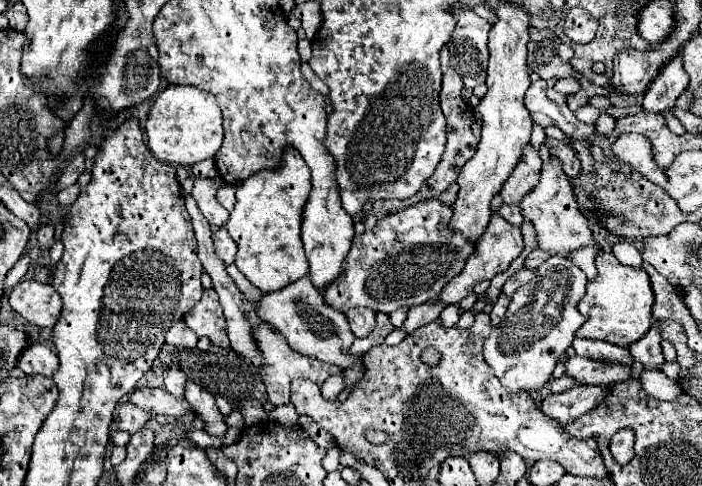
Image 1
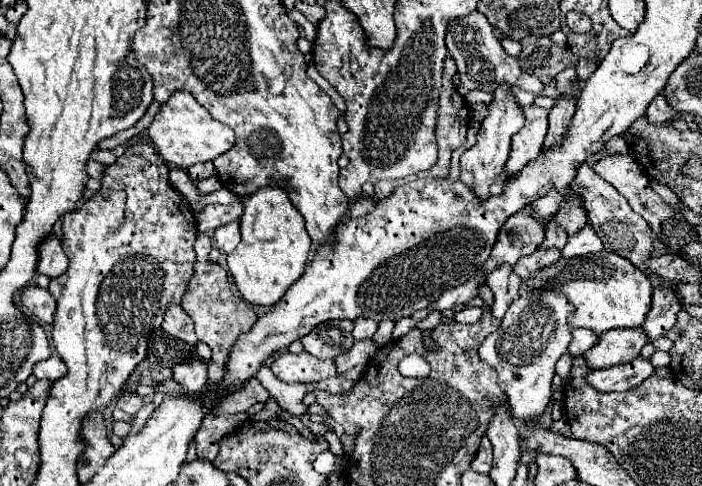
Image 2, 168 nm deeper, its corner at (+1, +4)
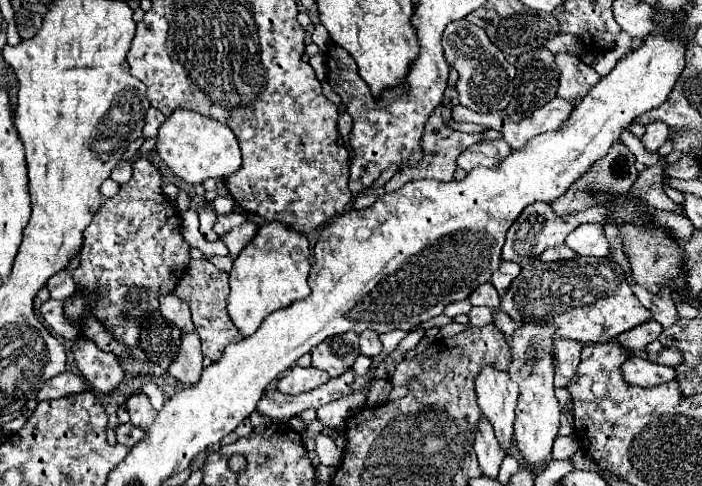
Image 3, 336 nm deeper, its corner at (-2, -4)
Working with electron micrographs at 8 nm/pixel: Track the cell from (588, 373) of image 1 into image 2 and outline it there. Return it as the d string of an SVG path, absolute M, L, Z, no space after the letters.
M641 327L631 331L609 331L599 337L599 343L583 353L589 369L607 369L615 365L625 365L639 357L643 345L649 343Z

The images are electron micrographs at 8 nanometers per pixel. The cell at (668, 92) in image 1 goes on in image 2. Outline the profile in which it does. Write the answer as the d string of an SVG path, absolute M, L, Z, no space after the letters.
M657 95L651 103L649 103L649 109L647 109L647 119L653 121L653 123L663 123L663 121L671 121L675 117L677 109L671 107L665 99L665 95Z

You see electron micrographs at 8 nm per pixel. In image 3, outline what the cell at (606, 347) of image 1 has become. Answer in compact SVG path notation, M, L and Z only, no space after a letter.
M556 339L554 341L554 387L566 387L570 379L576 373L576 367L580 363L580 351L582 343L576 343L572 339Z

